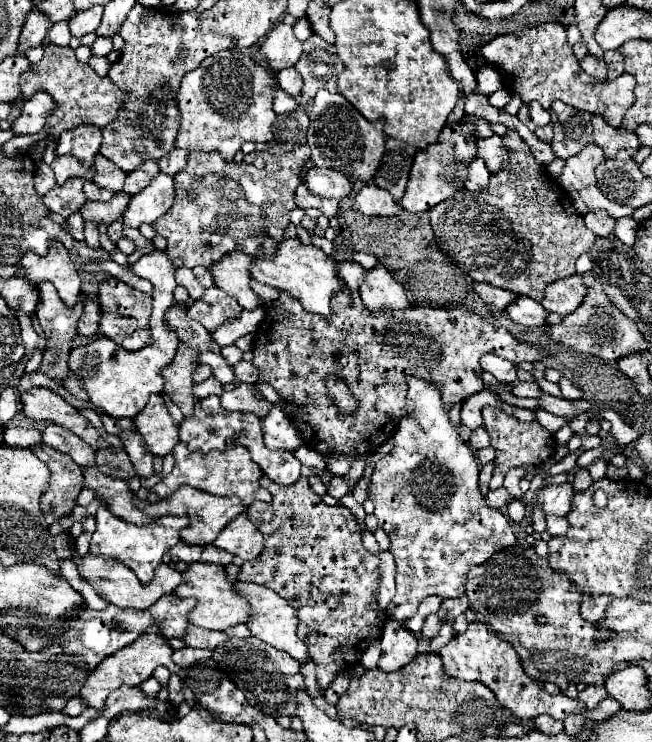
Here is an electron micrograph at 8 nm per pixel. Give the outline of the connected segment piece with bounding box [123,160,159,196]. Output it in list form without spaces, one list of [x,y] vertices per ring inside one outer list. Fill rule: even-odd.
[[[147,160],[147,162],[143,162],[143,166],[141,166],[139,170],[133,170],[133,172],[127,174],[127,180],[125,180],[125,188],[123,188],[123,190],[133,196],[133,194],[141,192],[145,186],[149,186],[149,182],[151,182],[157,174],[159,174],[157,162]]]

